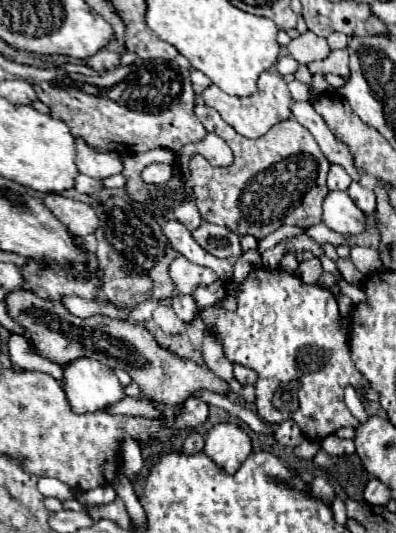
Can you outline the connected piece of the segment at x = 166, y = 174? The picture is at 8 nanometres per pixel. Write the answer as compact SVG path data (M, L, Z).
M151 164L143 170L141 178L149 184L163 184L173 176L173 168L171 164Z

